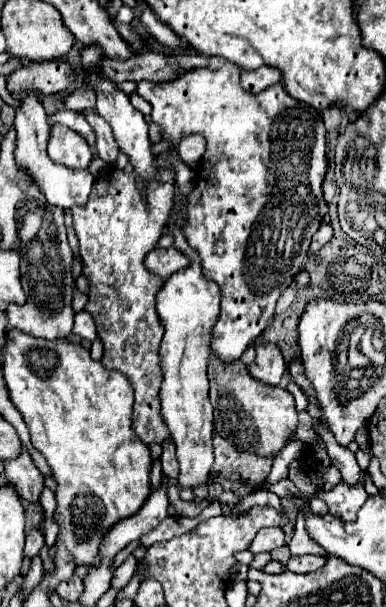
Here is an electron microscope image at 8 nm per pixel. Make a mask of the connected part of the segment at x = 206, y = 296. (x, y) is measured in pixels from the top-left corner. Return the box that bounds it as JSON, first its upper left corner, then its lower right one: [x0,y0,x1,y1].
[157,220,221,502]

